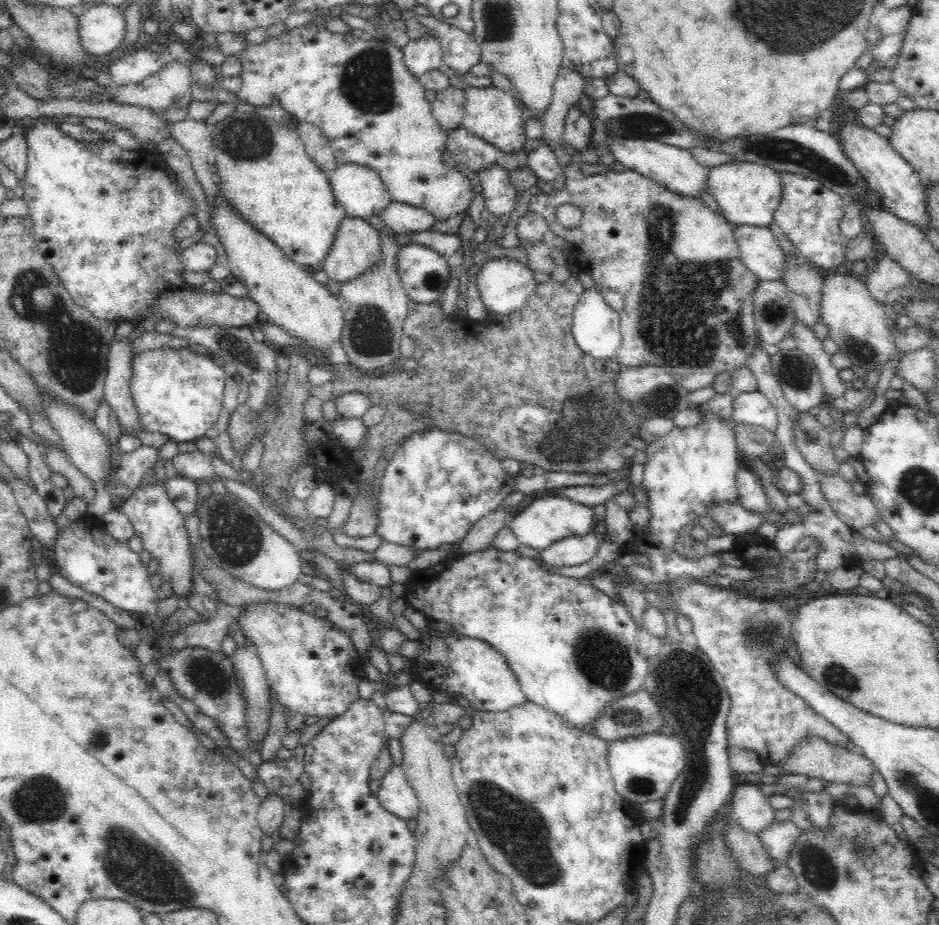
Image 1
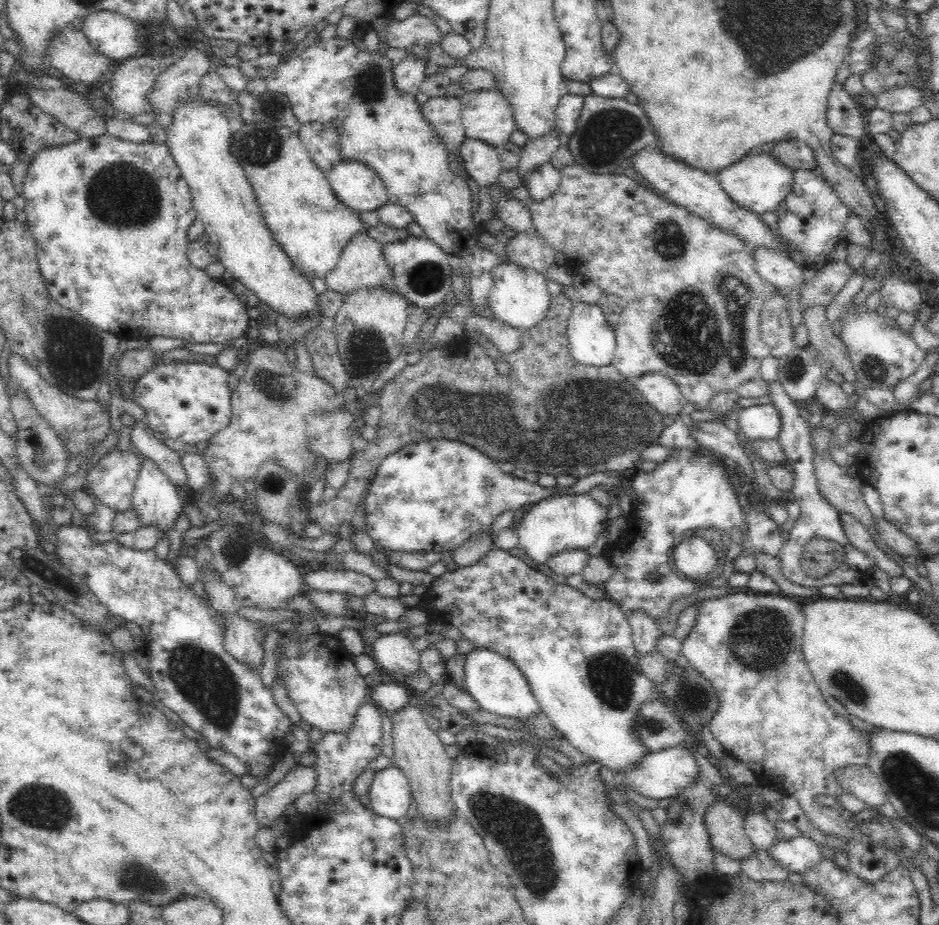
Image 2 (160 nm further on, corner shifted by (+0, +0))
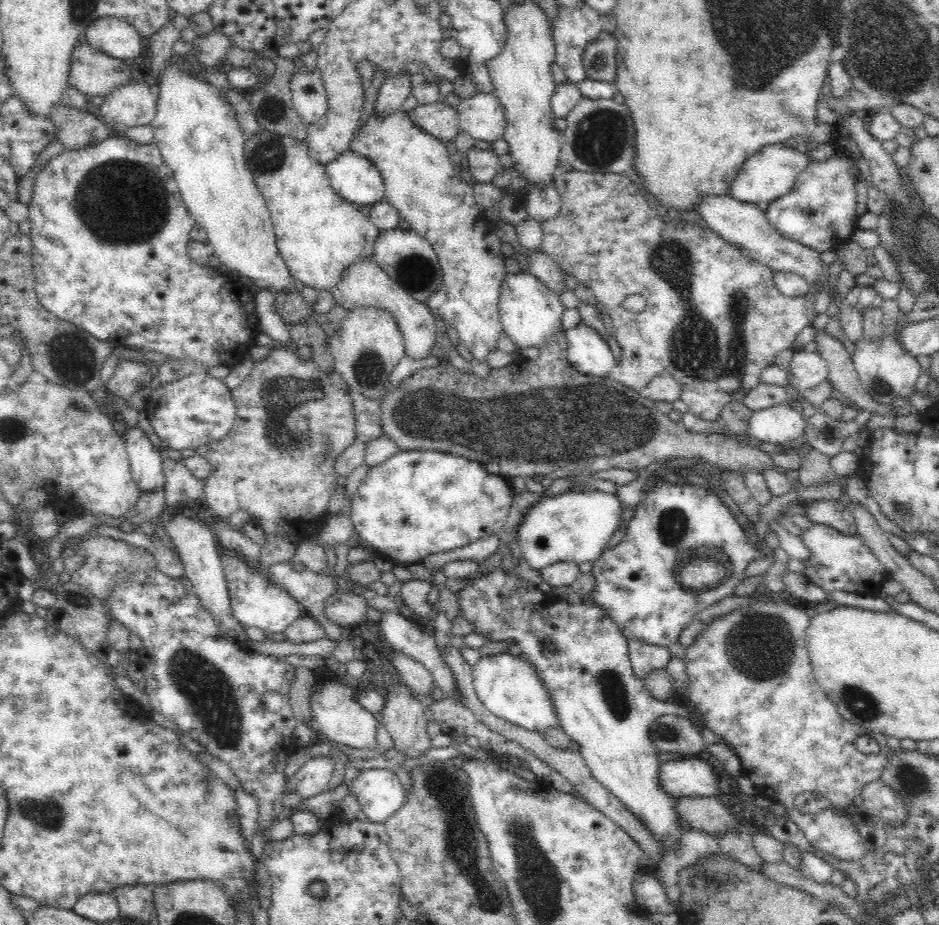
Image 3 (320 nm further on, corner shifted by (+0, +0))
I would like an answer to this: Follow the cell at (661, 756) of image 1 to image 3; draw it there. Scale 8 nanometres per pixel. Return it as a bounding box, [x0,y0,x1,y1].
[659,756,719,800]

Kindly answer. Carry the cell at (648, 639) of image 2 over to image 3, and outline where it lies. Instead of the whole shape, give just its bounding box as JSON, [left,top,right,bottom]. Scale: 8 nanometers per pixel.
[628,639,671,680]

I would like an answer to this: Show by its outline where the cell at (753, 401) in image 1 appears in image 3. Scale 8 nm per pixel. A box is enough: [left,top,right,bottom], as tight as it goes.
[749,402,806,446]

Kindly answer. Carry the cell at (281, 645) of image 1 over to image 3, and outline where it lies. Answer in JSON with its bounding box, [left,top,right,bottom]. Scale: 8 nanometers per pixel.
[310,674,379,752]

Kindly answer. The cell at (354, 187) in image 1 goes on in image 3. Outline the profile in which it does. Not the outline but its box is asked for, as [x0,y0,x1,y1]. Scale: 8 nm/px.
[325,150,385,205]

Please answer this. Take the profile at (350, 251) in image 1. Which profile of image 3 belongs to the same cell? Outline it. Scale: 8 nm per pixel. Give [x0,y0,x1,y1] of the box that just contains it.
[330,260,436,360]

